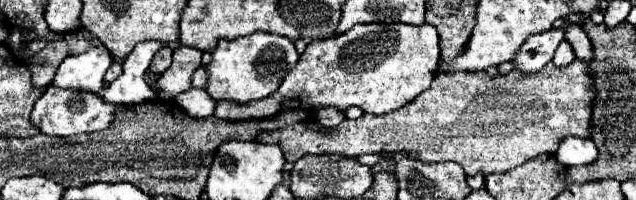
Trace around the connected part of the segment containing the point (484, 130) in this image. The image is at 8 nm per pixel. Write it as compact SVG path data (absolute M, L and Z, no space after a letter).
M576 59L566 67L556 67L552 61L544 65L544 69L536 73L520 73L510 71L496 79L488 77L484 71L480 73L438 73L430 85L430 89L422 91L408 105L386 113L386 115L362 115L360 119L344 119L338 127L324 127L314 119L306 123L294 123L288 129L278 129L270 133L262 133L258 141L274 143L284 151L286 161L298 161L302 155L324 155L338 153L346 157L358 157L364 153L416 153L424 163L440 163L454 161L464 167L466 175L474 173L504 173L512 167L518 167L538 155L554 155L560 141L564 137L590 137L592 133L592 105L594 105L594 85L590 75L590 65Z

